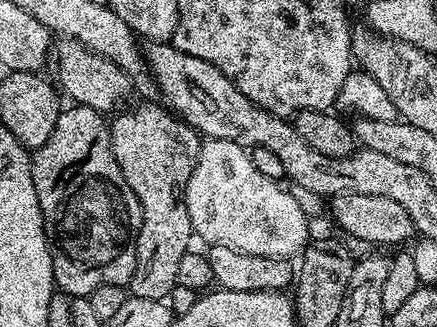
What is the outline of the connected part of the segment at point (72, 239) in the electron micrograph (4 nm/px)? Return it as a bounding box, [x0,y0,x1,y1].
[30,104,142,298]

